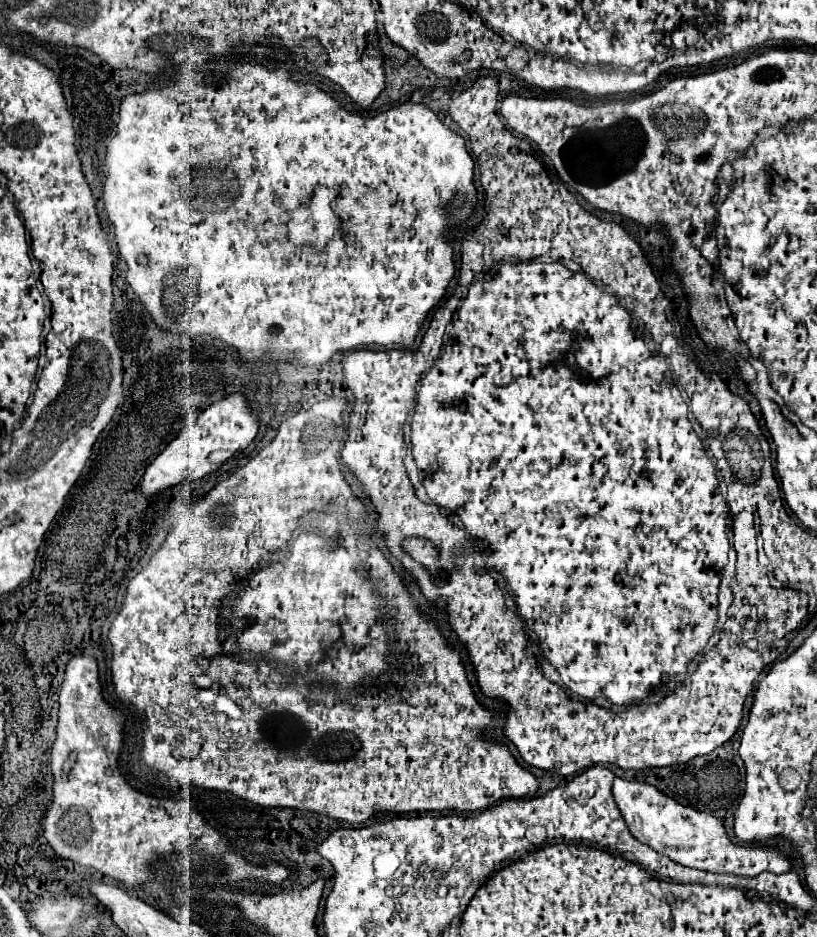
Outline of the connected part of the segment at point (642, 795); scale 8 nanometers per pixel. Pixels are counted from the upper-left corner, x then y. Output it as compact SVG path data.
M616 778L612 786L612 794L632 836L682 866L704 870L704 872L750 876L750 878L762 872L784 874L792 866L790 860L774 848L732 844L726 836L722 822L716 816L682 806L674 798L660 792L656 786Z

